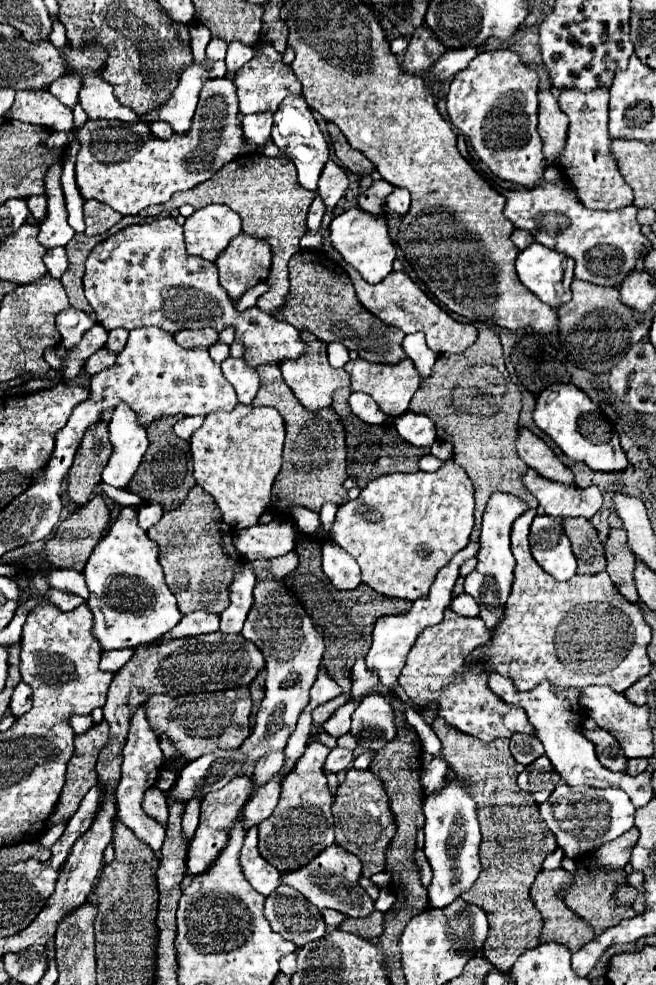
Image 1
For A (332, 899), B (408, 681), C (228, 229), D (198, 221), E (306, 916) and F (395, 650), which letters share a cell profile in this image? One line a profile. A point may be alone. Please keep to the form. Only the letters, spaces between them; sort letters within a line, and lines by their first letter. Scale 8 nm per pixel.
A
B
C D
E
F

